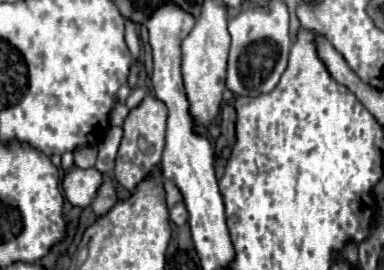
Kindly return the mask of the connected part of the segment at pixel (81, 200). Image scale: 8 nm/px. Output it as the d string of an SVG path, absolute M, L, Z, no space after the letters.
M72 166L62 178L62 188L66 198L70 200L70 204L80 208L90 206L100 184L102 184L102 174L96 168L82 170L78 166Z

